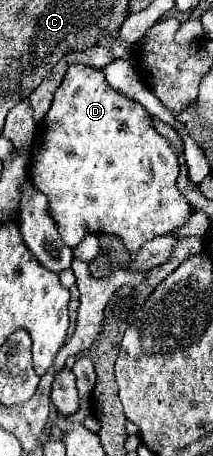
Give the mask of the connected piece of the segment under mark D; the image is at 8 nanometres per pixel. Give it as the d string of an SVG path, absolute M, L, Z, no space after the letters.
M72 64L66 70L48 114L36 126L28 176L48 196L50 214L70 248L76 248L86 232L94 232L120 236L124 246L134 254L146 240L176 230L192 214L192 206L176 186L178 156L170 148L170 142L156 132L146 108L110 88L100 68L84 64Z

